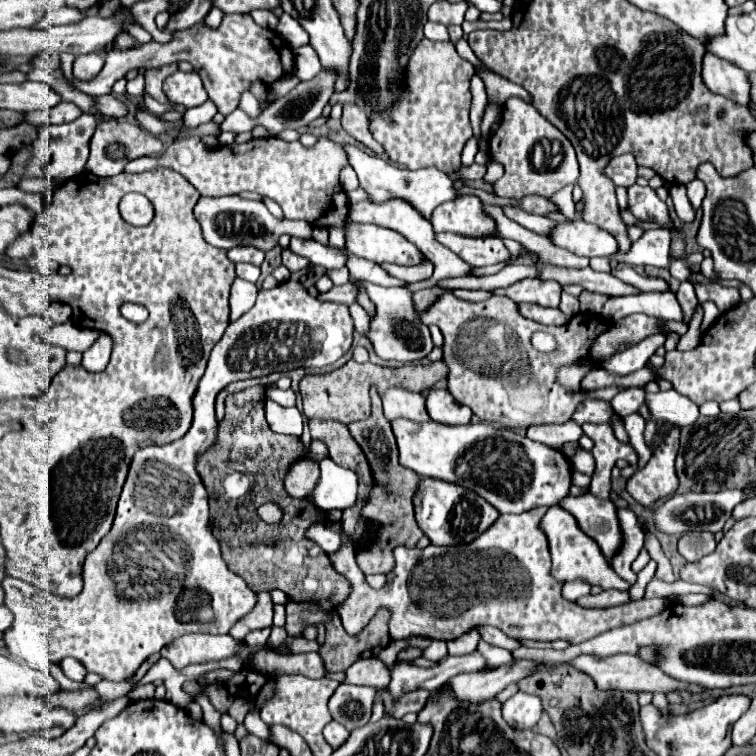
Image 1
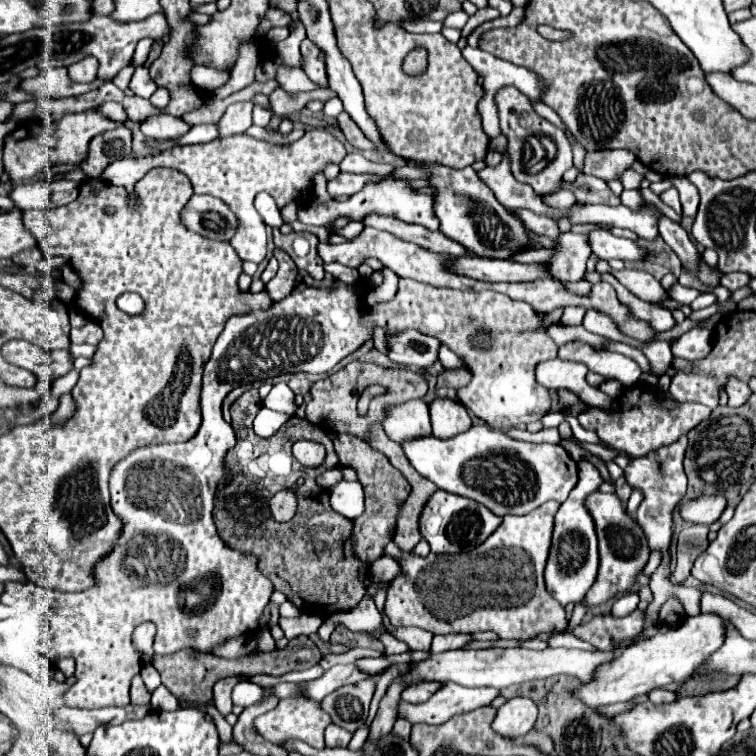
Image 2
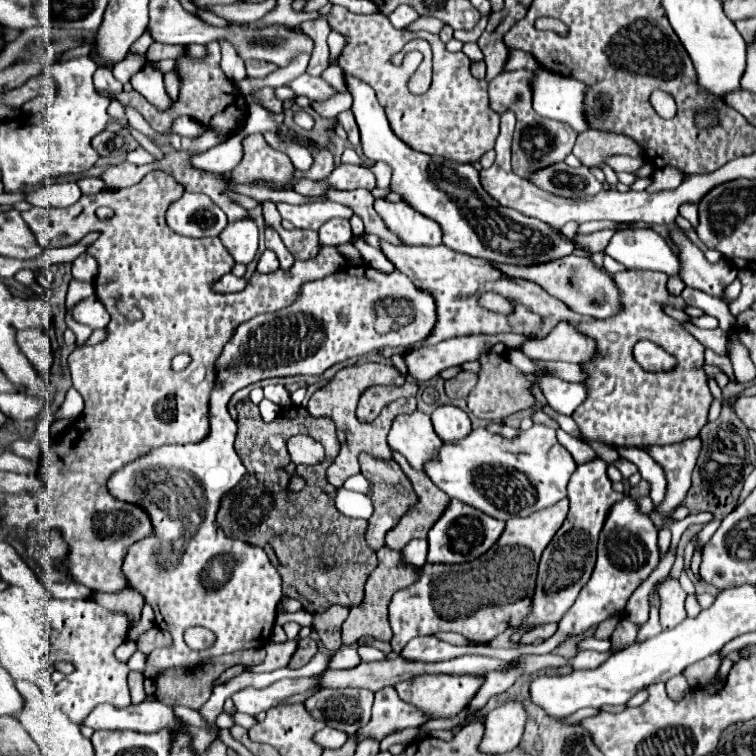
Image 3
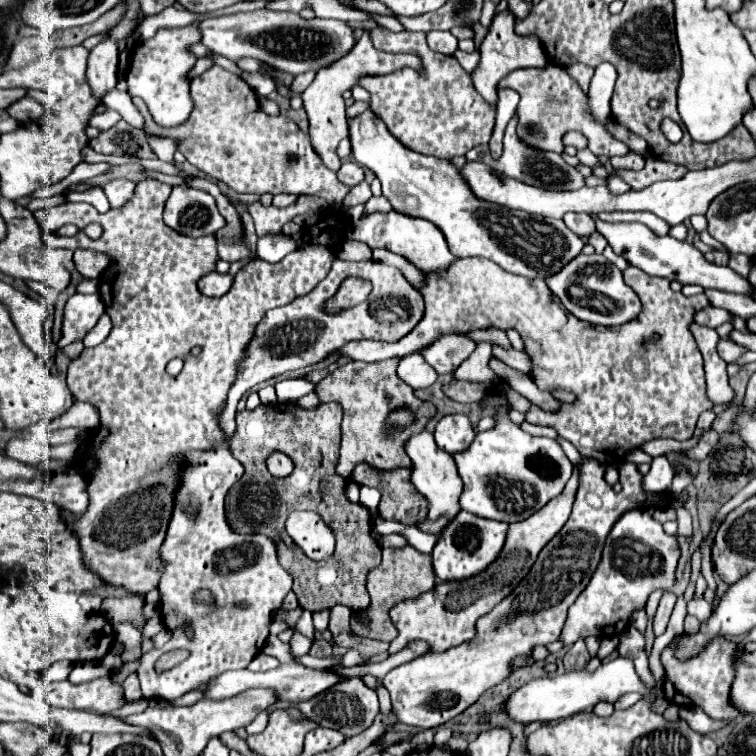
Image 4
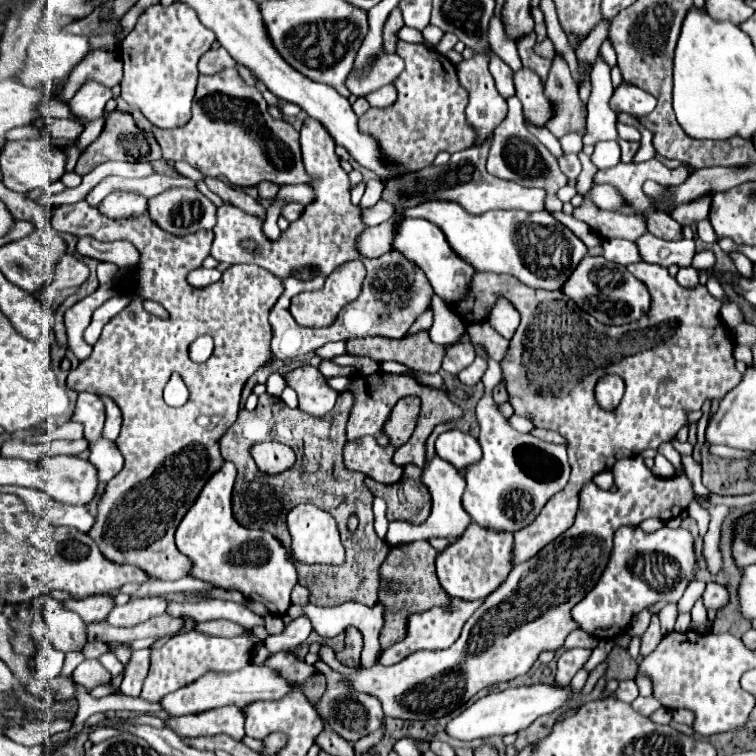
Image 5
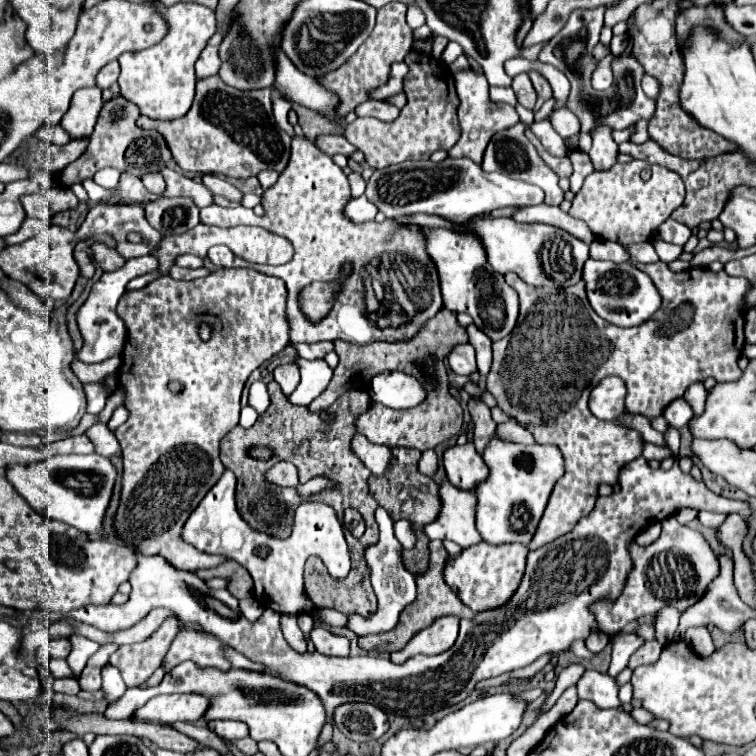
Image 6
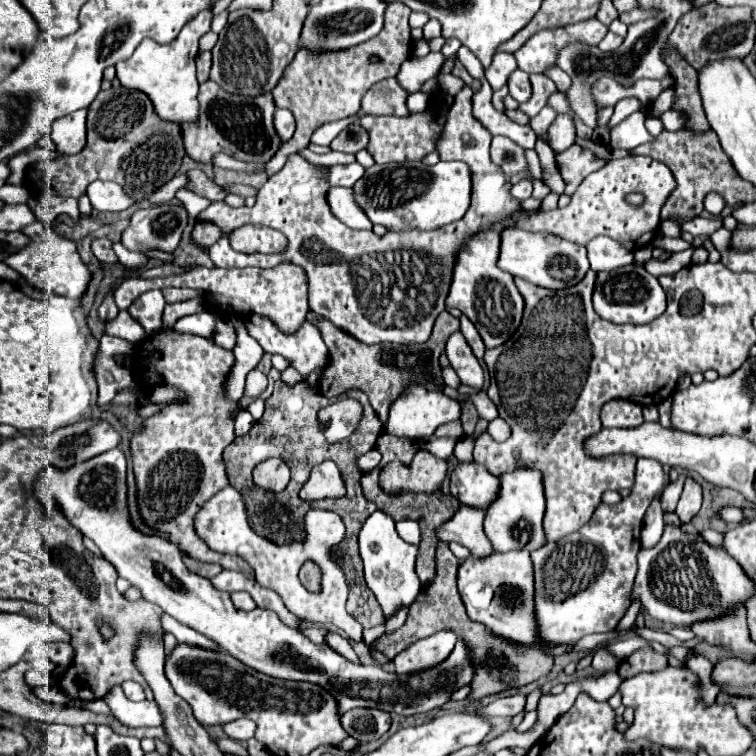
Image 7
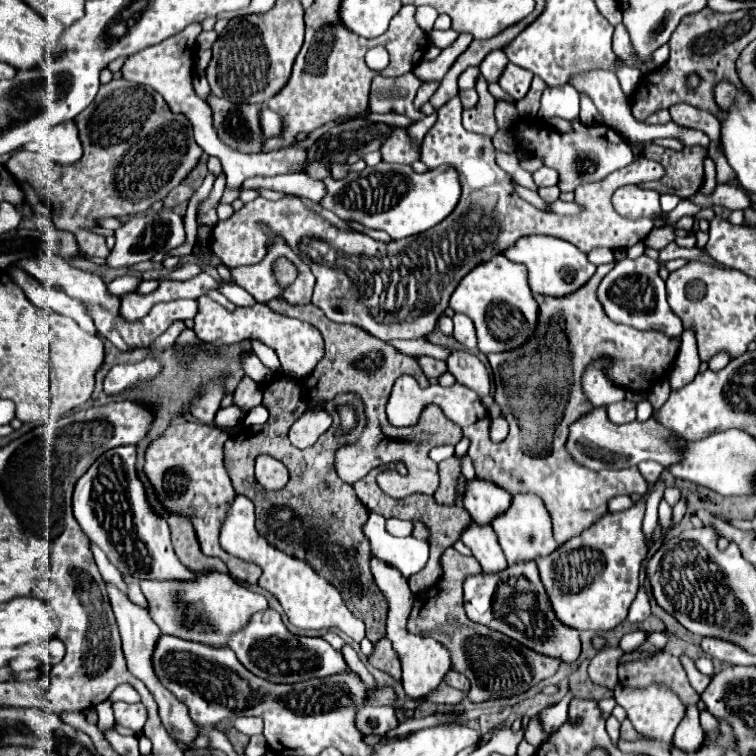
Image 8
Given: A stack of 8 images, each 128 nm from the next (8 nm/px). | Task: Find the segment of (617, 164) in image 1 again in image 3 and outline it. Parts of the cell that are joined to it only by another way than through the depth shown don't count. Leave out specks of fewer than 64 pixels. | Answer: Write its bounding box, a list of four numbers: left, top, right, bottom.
[574,130,642,168]

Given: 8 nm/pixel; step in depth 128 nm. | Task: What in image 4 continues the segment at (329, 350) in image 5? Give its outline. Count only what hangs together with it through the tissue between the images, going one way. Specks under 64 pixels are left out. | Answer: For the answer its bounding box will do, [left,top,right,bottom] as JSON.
[340,258,714,654]

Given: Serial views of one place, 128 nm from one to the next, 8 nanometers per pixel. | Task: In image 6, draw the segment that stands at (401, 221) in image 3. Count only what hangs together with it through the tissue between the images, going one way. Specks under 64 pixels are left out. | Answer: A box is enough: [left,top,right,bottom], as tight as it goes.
[422,228,518,342]

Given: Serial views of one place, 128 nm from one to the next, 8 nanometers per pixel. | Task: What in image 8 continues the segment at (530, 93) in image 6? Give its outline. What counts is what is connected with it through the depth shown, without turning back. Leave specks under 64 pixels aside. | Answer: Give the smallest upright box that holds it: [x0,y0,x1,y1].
[500,64,532,100]

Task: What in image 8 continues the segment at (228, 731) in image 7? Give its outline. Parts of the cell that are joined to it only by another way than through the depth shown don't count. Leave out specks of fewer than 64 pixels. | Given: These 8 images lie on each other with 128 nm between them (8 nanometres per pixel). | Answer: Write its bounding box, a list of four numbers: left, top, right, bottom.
[232,718,262,736]

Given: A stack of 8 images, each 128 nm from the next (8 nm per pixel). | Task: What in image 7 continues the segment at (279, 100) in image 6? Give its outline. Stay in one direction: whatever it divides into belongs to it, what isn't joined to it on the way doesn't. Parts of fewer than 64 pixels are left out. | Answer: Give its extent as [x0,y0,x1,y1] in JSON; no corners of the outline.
[299,148,356,166]

